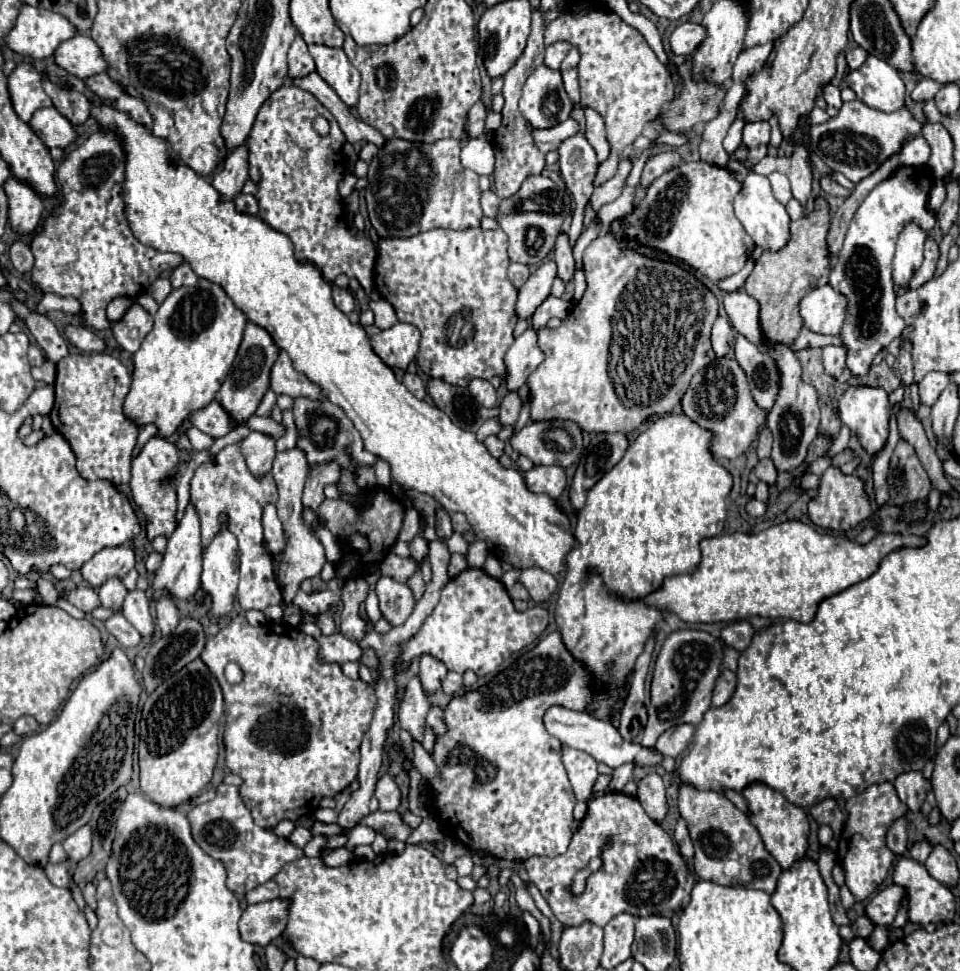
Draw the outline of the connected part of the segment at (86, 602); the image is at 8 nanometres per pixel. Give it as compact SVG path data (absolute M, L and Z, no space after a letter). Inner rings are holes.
M77 587L73 591L63 591L59 593L59 599L67 599L71 605L81 609L83 613L91 613L95 607L99 607L99 597L91 587Z

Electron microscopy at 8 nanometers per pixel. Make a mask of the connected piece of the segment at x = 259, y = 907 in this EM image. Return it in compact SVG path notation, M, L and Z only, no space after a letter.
M285 899L249 905L239 919L241 939L253 945L267 947L273 939L277 939L283 933L287 925L287 909L289 901Z

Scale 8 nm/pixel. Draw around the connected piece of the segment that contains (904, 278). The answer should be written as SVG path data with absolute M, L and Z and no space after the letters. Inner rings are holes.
M907 223L899 233L896 243L895 259L893 259L893 281L903 287L909 283L909 277L919 269L923 261L923 245L927 233L917 223Z

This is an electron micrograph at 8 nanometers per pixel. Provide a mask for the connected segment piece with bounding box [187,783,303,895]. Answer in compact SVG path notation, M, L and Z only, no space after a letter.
M221 783L215 789L215 799L193 807L187 813L191 823L191 835L195 843L213 859L221 861L227 871L227 887L233 893L245 895L245 891L263 885L273 879L281 867L289 861L297 861L303 857L303 851L291 845L287 839L278 837L273 831L267 831L253 823L253 817L245 803L239 797L239 789L233 785Z

